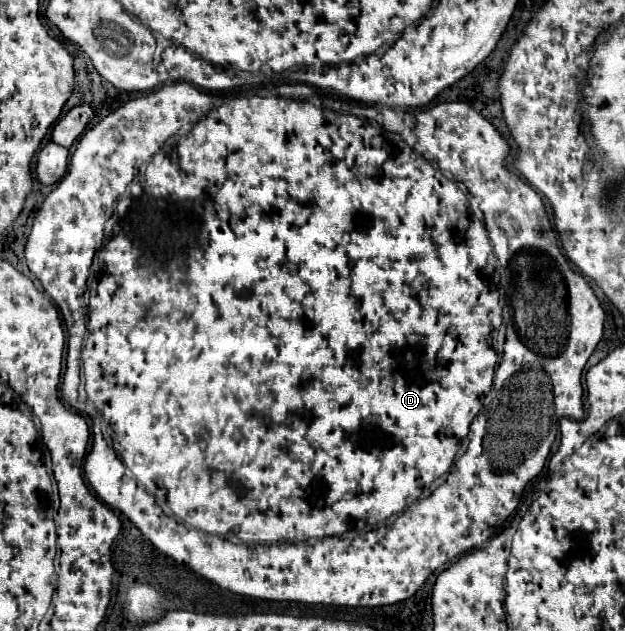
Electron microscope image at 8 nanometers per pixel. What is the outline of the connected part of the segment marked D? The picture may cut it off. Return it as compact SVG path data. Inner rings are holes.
M179 81L179 83L171 83L171 85L165 85L165 87L161 87L161 89L155 89L155 91L151 91L151 93L147 93L147 95L145 95L145 97L141 97L141 99L133 99L133 101L129 101L129 103L125 103L125 105L123 105L123 107L119 107L119 109L117 109L117 111L113 111L113 113L109 113L109 115L107 115L107 117L103 117L103 119L101 119L101 121L99 121L99 123L97 123L97 125L95 125L95 127L93 127L93 129L89 129L89 131L87 131L87 133L85 133L85 135L83 135L83 139L81 139L81 141L79 141L79 143L77 143L77 149L75 149L75 153L73 153L73 157L71 157L71 163L69 163L69 169L67 169L67 175L65 175L65 177L63 177L63 179L61 179L61 181L59 181L59 185L57 185L57 187L55 187L55 189L53 189L53 191L51 191L51 193L49 193L49 195L47 195L47 199L45 199L45 201L43 201L43 205L41 205L41 209L39 209L39 213L37 213L37 217L35 217L35 221L33 221L33 227L31 227L31 233L29 233L29 239L27 239L27 245L25 245L25 259L27 259L27 265L29 265L29 269L31 269L31 273L33 273L33 275L35 275L35 277L37 277L37 279L39 279L39 281L41 281L41 285L43 285L43 289L45 289L45 293L47 293L47 295L49 295L49 297L51 297L51 299L53 299L53 301L55 301L55 305L57 305L57 307L59 307L59 311L61 311L61 315L63 315L63 321L64 321L64 323L65 323L65 325L66 325L66 326L67 326L67 331L68 331L68 333L69 333L69 341L68 341L68 356L67 356L67 369L65 369L65 377L63 377L63 387L61 387L61 389L63 389L63 397L65 397L65 401L67 401L67 403L69 403L69 405L71 405L71 407L75 407L75 411L77 411L77 410L76 410L76 409L79 409L79 411L81 411L81 413L85 413L85 415L89 415L89 417L91 417L91 419L93 419L93 423L95 423L95 425L93 425L93 449L91 449L91 453L89 453L89 455L87 455L87 459L85 459L85 477L87 477L87 479L89 479L89 483L91 483L91 487L93 487L93 489L95 489L95 493L97 493L97 495L99 495L99 497L101 497L101 501L105 501L105 503L107 503L107 505L109 505L109 507L115 507L115 509L119 509L119 511L121 511L121 513L123 513L123 515L127 515L127 517L129 517L129 519L131 519L131 521L133 521L133 525L135 525L135 527L137 527L137 529L139 529L139 531L141 531L141 533L143 533L143 535L145 535L145 537L147 537L147 539L149 539L149 541L151 541L151 543L153 543L153 545L155 545L155 547L157 547L157 549L159 549L159 551L161 551L161 553L165 553L165 555L169 555L169 557L173 557L173 559L175 559L175 561L177 561L177 563L183 563L183 565L187 565L187 567L189 567L189 569L191 569L191 571L195 571L195 573L197 573L197 575L201 575L201 577L205 577L205 579L207 579L207 581L211 581L211 583L215 583L215 585L219 585L219 587L221 587L221 589L227 589L227 591L231 591L231 593L237 593L237 595L247 595L247 597L257 597L257 599L269 599L269 601L299 601L299 603L311 603L311 605L341 605L341 607L381 607L381 605L393 605L393 603L399 603L399 601L405 601L405 599L409 599L409 597L413 597L413 595L415 595L415 593L417 593L417 591L419 591L419 587L421 587L421 585L423 585L423 583L425 583L425 579L427 579L427 577L429 577L429 573L433 573L433 571L437 571L437 569L443 569L443 567L445 567L445 565L451 565L451 563L453 563L453 561L457 561L457 559L459 559L459 557L461 557L461 555L465 555L465 553L469 553L469 551L473 551L473 549L479 549L479 547L481 547L481 545L483 545L483 543L485 543L485 541L487 541L487 539L491 539L491 537L493 537L493 535L495 535L495 533L497 533L497 531L499 531L499 529L501 529L501 527L503 527L503 525L505 525L505 521L507 521L507 519L509 519L509 515L511 515L511 513L513 513L513 511L515 511L515 509L517 509L517 507L519 507L519 501L521 501L521 497L523 497L523 491L525 491L525 487L527 487L527 485L529 485L529 483L531 483L531 481L533 481L533 479L535 479L535 477L537 477L537 475L539 475L539 473L541 473L541 471L543 471L543 467L545 467L545 461L547 461L547 455L549 455L549 453L551 453L551 445L553 445L553 443L555 443L555 437L557 437L557 431L559 431L559 421L561 421L561 419L563 419L563 417L571 417L571 419L581 419L581 417L583 417L583 385L581 385L581 373L583 373L583 367L585 367L585 363L587 363L587 359L589 359L589 357L591 357L591 353L593 353L593 351L595 351L595 347L597 347L597 343L599 343L599 341L601 341L601 337L603 337L603 321L605 321L605 313L603 313L603 307L601 307L601 303L599 303L599 299L597 299L597 297L595 297L595 293L593 293L593 289L591 289L591 287L589 287L589 285L587 285L587 281L585 281L585 279L583 279L583 277L581 277L581 275L579 275L579 273L577 273L577 271L573 271L573 269L571 269L571 265L569 265L569 261L567 261L567 259L565 259L565 255L563 255L563 253L561 253L561 249L559 249L559 247L557 247L557 237L555 237L555 231L553 231L553 227L551 227L551 223L549 223L549 217L547 217L547 211L545 211L545 205L543 205L543 199L541 199L541 195L539 195L539 193L535 193L535 191L533 191L533 189L531 189L531 187L529 187L529 185L527 185L527 183L525 183L525 181L521 181L521 177L517 177L517 175L515 175L515 173L513 173L513 171L509 171L509 169L507 169L507 167L505 167L505 161L507 161L507 157L509 157L509 153L511 153L511 147L509 147L509 143L507 143L507 141L505 141L505 139L503 139L503 137L501 137L501 133L499 133L499 131L497 131L497 129L495 129L495 127L493 127L493 125L491 125L491 123L489 123L489 121L487 121L487 119L485 119L485 117L481 117L481 115L479 115L479 113L477 113L477 111L475 111L475 109L473 109L473 107L469 107L469 105L467 105L467 103L463 103L463 101L455 101L455 103L449 103L449 101L447 101L447 103L439 103L439 105L435 105L435 107L429 107L429 109L417 109L417 111L397 111L397 109L391 109L391 107L369 107L369 105L361 105L361 107L359 107L359 115L365 115L365 117L367 117L367 119L371 119L371 121L375 121L375 123L379 123L379 127L375 127L375 123L371 123L371 121L363 121L363 119L359 119L359 117L355 117L355 115L349 115L349 113L337 113L337 111L331 111L331 109L328 109L328 108L326 108L326 107L324 107L324 106L323 106L323 105L322 105L322 103L321 103L321 105L319 105L319 103L311 103L311 101L307 101L307 99L293 99L293 97L285 97L285 95L283 95L283 93L281 93L281 91L276 91L276 96L280 96L280 97L261 97L261 96L260 96L260 97L257 97L257 95L253 95L253 97L235 97L235 99L231 99L231 101L227 101L227 103L223 103L223 105L219 105L219 107L215 107L215 103L213 103L213 95L212 95L212 94L211 94L211 93L209 93L209 92L208 92L208 93L207 93L207 92L204 92L204 91L201 91L201 89L197 89L197 87L195 87L195 85L191 85L191 83L185 83L185 81ZM427 161L435 161L435 163L437 163L437 165L439 165L439 169L449 169L449 171L451 171L451 173L453 173L453 177L455 177L455 181L461 181L461 183L465 183L465 187L467 187L467 189L469 189L469 193L471 193L471 195L473 195L473 197L477 197L477 199L479 199L479 201L481 201L481 203L479 203L479 209L481 209L481 211L483 211L483 221L485 221L485 225L484 225L484 224L483 224L483 222L482 222L482 221L480 221L480 220L479 220L479 219L475 219L475 215L473 215L473 213L471 213L471 207L469 207L469 201L467 201L467 197L465 197L465 193L463 193L463 191L461 191L461 189L459 189L459 187L457 187L457 185L455 185L455 183L453 183L453 181L451 181L451 179L447 179L447 177L445 177L445 175L443 175L443 173L441 173L441 171L439 171L439 169L435 169L435 167L431 167L431 163L427 163ZM109 217L111 217L111 221L109 221L109 223L107 223L107 231L105 231L105 241L103 241L103 225L105 225L105 221L107 221L107 219L109 219ZM165 233L167 233L167 235L171 235L171 243L163 243L163 235L165 235ZM510 265L511 265L511 267L517 267L517 269L513 269L513 285L511 285L511 287L509 287L509 288L511 288L511 289L513 289L513 293L511 293L511 297L509 297L509 309L505 309L505 313L503 313L503 317L502 317L502 309L501 309L501 308L502 308L502 306L501 306L501 305L500 305L500 296L499 296L499 292L498 292L498 288L500 288L500 287L499 287L499 284L500 284L500 280L501 280L501 279L504 279L504 280L511 280L511 279L512 279L512 278L509 278L509 276L508 276L508 275L509 275L509 273L510 273L510 270L511 270L511 269L510 269ZM90 280L91 280L91 283L90 283L90 287L89 287L89 302L86 302L86 303L85 303L85 300L84 300L84 295L85 295L85 291L87 291L87 287L88 287L88 285L89 285L89 281L90 281ZM503 319L505 319L505 323L507 323L507 339L505 339L505 353L503 353L503 359L501 359L501 363L499 363L499 369L497 369L497 371L495 371L495 365L497 365L497 351L495 351L495 345L497 345L497 333L499 333L499 327L501 327L501 325L502 325L502 323L503 323ZM469 425L471 425L471 435L469 435L469 447L467 447L467 451L465 451L465 455L463 455L463 457L459 457L459 459L457 459L457 461L455 461L455 465L453 465L453 469L451 469L451 473L449 473L449 475L447 475L447 481L445 481L445 483L443 483L443 485L441 485L441 487L437 487L437 489L435 489L435 491L433 491L433 493L431 493L431 495L429 495L429 497L427 497L427 499L423 499L423 501L415 501L415 499L419 499L419 495L421 495L421 493L423 493L423 489L425 489L425 487L429 487L429 485L431 485L431 483L433 483L433 481L435 481L435 479L439 479L439 477L441 477L441 475L443 475L443 473L445 473L445 471L447 471L447 469L449 469L449 467L451 467L451 463L453 463L453 459L455 459L455 455L457 455L457 451L459 451L459 445L461 445L461 441L463 441L463 439L465 439L465 437L467 437L467 433L469 433Z

